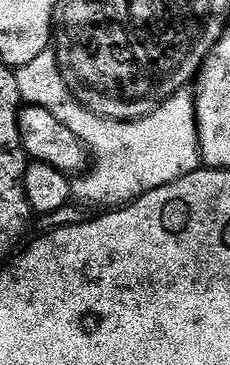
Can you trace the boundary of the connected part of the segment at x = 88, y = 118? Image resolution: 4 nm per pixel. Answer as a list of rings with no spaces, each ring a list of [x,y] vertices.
[[[52,47],[45,48],[43,54],[38,54],[34,60],[27,62],[27,66],[16,69],[16,74],[22,101],[26,105],[34,104],[43,110],[51,110],[51,114],[55,114],[55,118],[59,118],[59,122],[63,122],[63,126],[67,126],[67,130],[71,130],[71,134],[78,136],[89,149],[91,167],[84,174],[78,175],[71,184],[71,196],[78,205],[101,208],[97,210],[109,210],[114,206],[132,204],[143,194],[151,190],[159,190],[159,186],[179,182],[179,178],[196,172],[202,167],[197,129],[197,102],[193,98],[185,100],[184,91],[176,92],[154,112],[138,120],[108,120],[105,116],[97,116],[90,108],[84,108],[76,100],[69,85],[61,76],[57,54]]]

